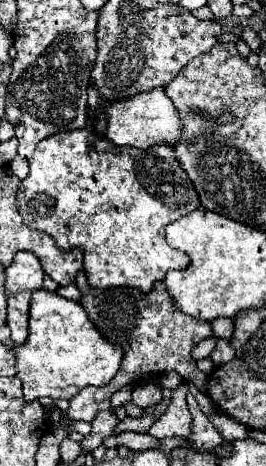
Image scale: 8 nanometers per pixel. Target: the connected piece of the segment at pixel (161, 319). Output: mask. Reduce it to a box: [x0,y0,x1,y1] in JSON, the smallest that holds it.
[66,270,212,422]

